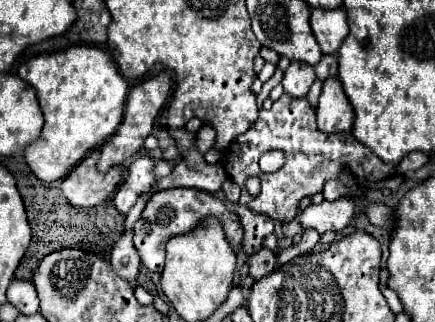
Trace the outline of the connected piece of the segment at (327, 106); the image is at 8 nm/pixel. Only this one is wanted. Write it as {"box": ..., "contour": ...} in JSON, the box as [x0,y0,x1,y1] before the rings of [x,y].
{"box":[316,79,354,133],"contour":[[[338,79],[324,81],[316,115],[318,115],[320,131],[344,133],[344,131],[352,129],[354,111],[352,111],[352,105],[348,103],[348,97],[344,95]]]}

